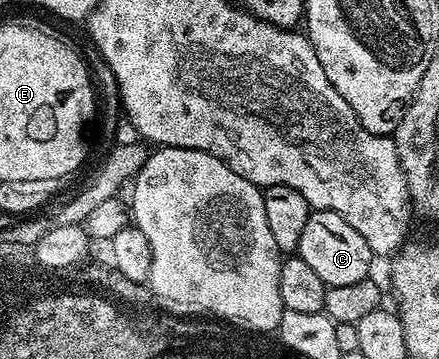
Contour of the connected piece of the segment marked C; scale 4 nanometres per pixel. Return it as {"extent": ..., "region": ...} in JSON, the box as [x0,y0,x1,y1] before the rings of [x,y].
{"extent":[297,211,373,288],"region":[[[312,211],[311,217],[305,222],[305,230],[301,233],[297,254],[325,282],[328,288],[350,286],[352,282],[368,279],[371,273],[373,253],[369,242],[341,218],[336,212]]]}

